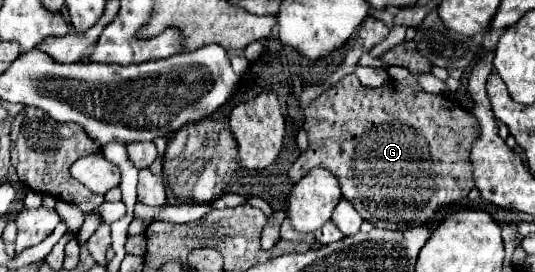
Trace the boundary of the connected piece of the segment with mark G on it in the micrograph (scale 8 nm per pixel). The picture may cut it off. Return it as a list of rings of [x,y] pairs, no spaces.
[[[350,74],[306,108],[304,128],[308,132],[308,150],[290,168],[290,182],[296,184],[314,166],[330,170],[340,182],[342,196],[364,220],[378,228],[404,230],[426,224],[436,210],[466,198],[474,188],[470,150],[472,142],[480,136],[476,118],[466,108],[456,106],[448,96],[424,92],[416,76],[408,76],[402,82],[390,80],[382,88],[364,88],[360,80]]]

